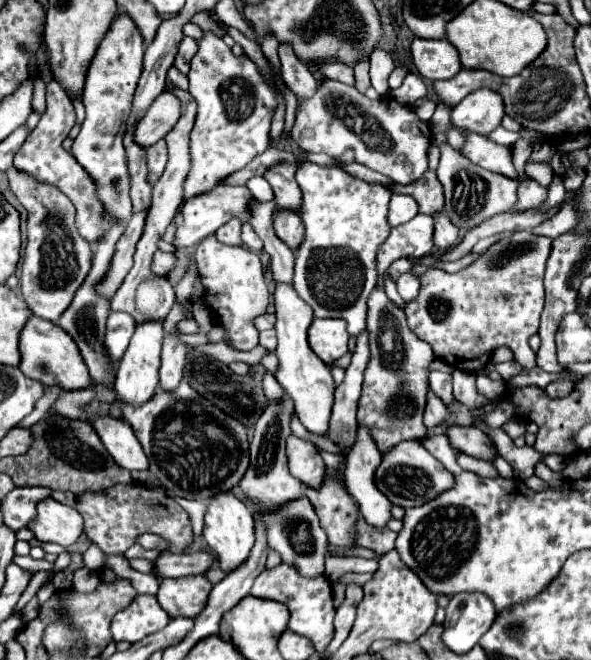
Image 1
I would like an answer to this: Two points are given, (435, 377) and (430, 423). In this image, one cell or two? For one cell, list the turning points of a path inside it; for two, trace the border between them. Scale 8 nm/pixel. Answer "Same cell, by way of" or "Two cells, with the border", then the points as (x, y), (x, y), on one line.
Two cells, with the border (430, 390), (434, 391), (435, 395), (438, 395), (439, 399), (442, 399), (443, 403), (449, 409), (451, 409)

